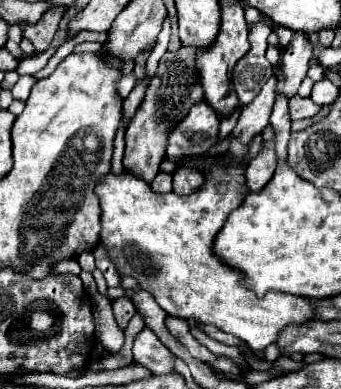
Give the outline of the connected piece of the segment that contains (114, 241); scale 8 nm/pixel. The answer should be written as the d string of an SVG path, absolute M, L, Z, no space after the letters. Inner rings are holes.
M219 166L211 172L205 184L189 196L179 196L175 192L155 194L147 182L135 178L135 174L127 174L127 170L123 170L121 174L109 172L103 178L99 178L95 186L95 194L99 196L101 204L99 242L107 250L107 256L111 258L119 274L131 276L137 282L141 282L143 290L147 290L167 314L179 318L195 318L203 324L213 324L225 332L231 332L245 340L261 356L263 348L275 342L283 326L303 324L311 320L311 306L305 304L305 298L295 298L291 294L267 292L259 298L253 290L239 284L239 274L235 274L235 270L223 266L213 256L211 244L215 234L221 230L229 212L235 210L247 194L243 192L243 170L245 168L223 170Z

